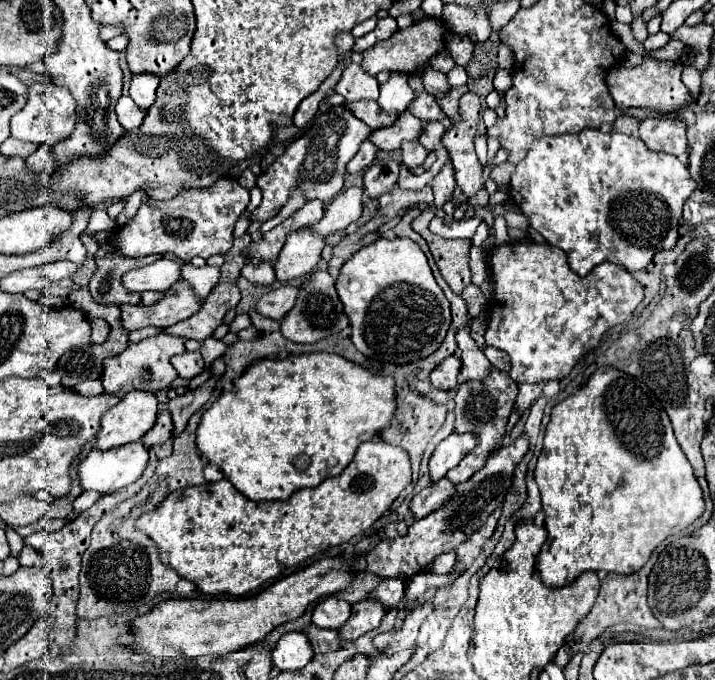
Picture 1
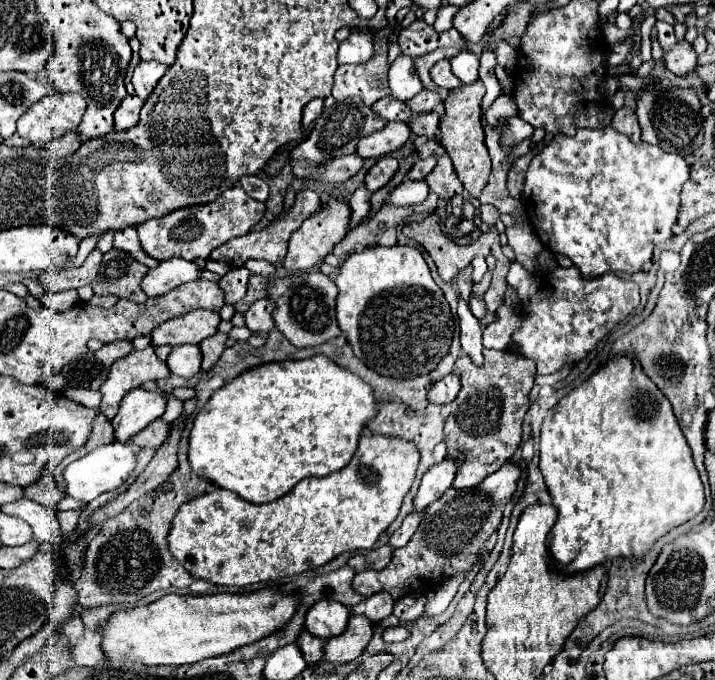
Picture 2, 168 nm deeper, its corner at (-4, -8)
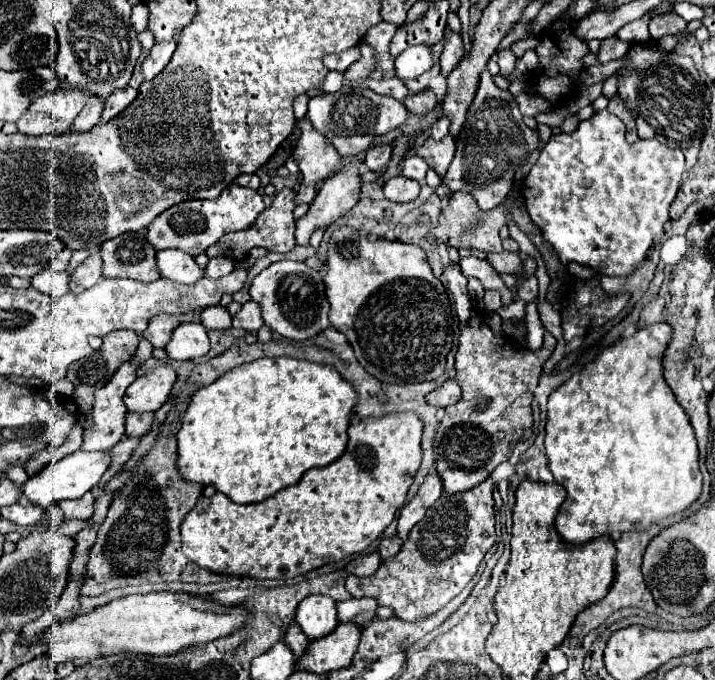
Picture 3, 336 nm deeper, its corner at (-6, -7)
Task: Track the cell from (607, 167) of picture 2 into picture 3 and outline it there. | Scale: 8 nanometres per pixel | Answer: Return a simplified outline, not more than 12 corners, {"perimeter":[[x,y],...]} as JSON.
{"perimeter":[[607,109],[551,135],[523,203],[561,263],[631,275],[681,149]]}

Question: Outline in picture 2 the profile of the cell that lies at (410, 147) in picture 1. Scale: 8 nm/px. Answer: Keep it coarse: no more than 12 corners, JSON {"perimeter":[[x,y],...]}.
{"perimeter":[[425,136],[413,140],[419,158],[429,158],[437,152],[437,142]]}

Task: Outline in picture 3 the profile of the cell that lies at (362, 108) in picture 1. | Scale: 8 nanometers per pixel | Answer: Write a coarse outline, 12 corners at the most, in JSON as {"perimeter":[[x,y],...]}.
{"perimeter":[[397,77],[365,79],[363,85],[375,93],[391,95],[397,101],[409,95]]}

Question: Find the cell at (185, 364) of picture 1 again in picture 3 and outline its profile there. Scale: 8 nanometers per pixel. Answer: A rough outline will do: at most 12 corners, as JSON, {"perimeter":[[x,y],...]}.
{"perimeter":[[195,321],[175,327],[165,351],[175,361],[207,355],[207,329]]}

